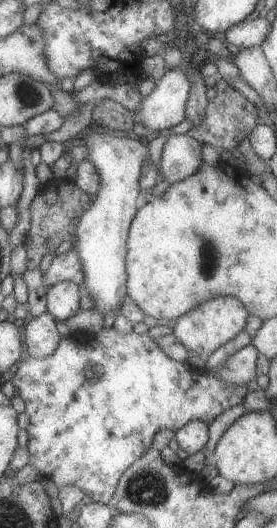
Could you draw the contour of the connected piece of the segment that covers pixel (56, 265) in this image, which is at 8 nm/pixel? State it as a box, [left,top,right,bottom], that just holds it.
[45,247,87,288]

